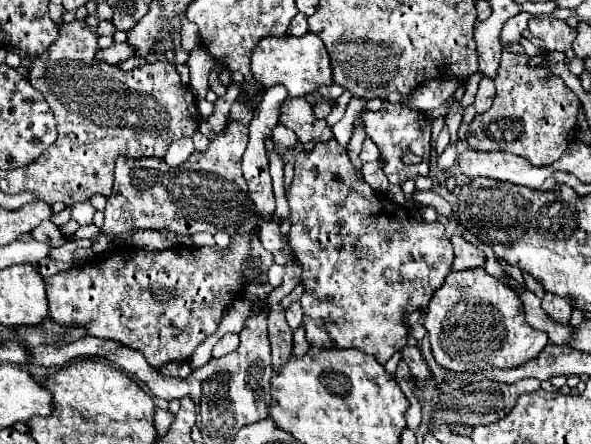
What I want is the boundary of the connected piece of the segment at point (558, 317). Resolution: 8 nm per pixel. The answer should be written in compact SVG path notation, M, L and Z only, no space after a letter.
M545 294L541 308L543 308L545 314L549 314L549 318L553 318L555 322L569 322L571 310L573 310L573 300L561 298L561 296L555 296L555 294Z

